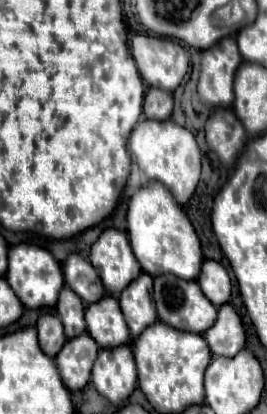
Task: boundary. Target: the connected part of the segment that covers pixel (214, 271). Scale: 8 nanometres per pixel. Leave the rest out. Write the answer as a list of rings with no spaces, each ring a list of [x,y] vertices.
[[[205,260],[197,278],[203,294],[211,300],[213,306],[221,306],[229,302],[231,298],[231,280],[227,270],[215,262],[215,260]]]

